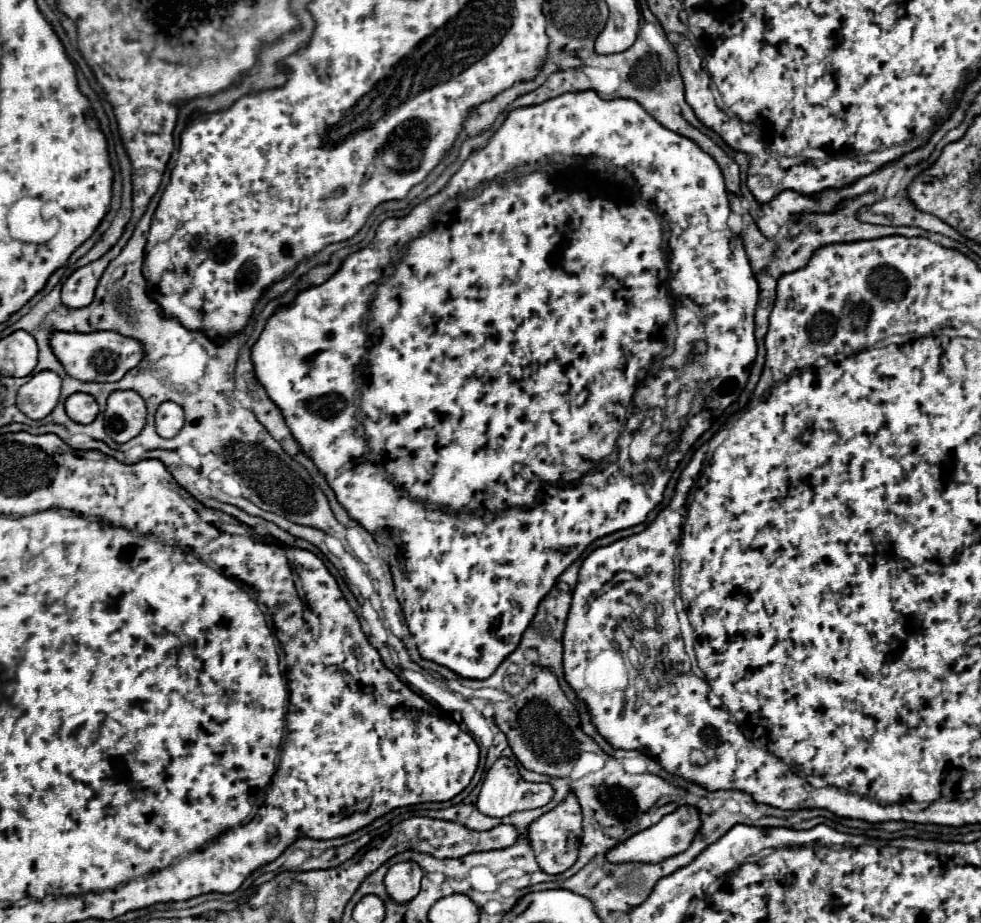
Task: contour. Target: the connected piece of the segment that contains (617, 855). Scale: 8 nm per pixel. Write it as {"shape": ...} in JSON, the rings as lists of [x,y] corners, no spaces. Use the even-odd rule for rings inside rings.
{"shape":[[[680,807],[674,813],[664,815],[656,825],[632,835],[630,839],[618,843],[618,847],[612,847],[606,851],[606,859],[610,863],[660,863],[662,859],[670,859],[682,851],[688,849],[692,843],[696,831],[700,827],[700,817],[696,807]]]}

